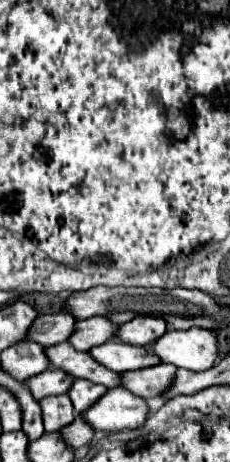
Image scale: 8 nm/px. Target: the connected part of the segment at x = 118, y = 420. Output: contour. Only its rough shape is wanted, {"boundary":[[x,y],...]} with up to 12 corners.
{"boundary":[[123,387],[83,415],[95,431],[139,429],[149,409]]}

